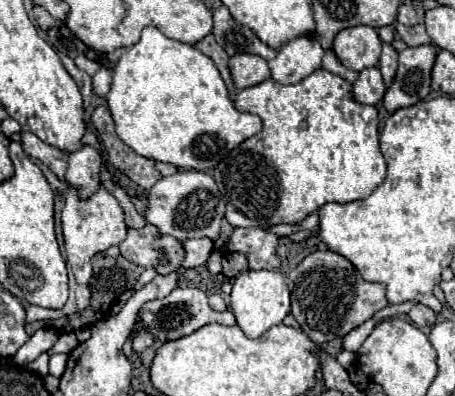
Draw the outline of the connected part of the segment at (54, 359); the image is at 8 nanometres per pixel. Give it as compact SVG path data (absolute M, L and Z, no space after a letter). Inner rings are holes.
M53 354L49 360L49 374L59 378L65 372L65 366L67 366L67 354Z

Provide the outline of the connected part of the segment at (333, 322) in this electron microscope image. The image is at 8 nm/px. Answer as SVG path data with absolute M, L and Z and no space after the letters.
M331 250L313 252L293 268L289 272L289 290L291 314L301 324L301 330L317 344L347 336L353 328L361 326L377 310L389 304L385 298L385 284L363 280L345 256Z

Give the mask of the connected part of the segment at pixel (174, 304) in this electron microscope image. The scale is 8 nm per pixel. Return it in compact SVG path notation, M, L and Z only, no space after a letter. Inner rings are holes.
M195 286L175 288L165 298L145 302L139 310L139 318L145 324L145 328L151 332L151 336L155 340L161 340L161 342L171 342L171 340L179 340L183 336L189 336L189 334L197 332L199 328L203 328L205 324L211 324L211 322L219 322L219 324L227 324L227 326L235 324L235 316L229 310L215 312L207 302L207 292L199 290Z

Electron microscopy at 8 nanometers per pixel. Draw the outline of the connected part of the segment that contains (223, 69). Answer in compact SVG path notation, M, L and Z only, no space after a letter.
M209 34L207 38L203 38L203 40L197 44L197 48L215 62L215 66L217 66L221 78L225 80L225 86L227 86L227 90L229 90L229 94L231 94L231 98L233 98L235 92L237 92L237 88L233 86L233 80L231 80L231 74L229 74L229 56L227 56L227 52L215 42L213 34Z

